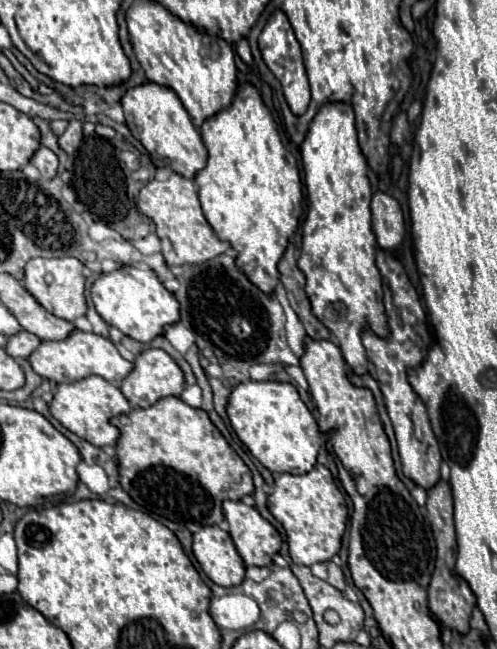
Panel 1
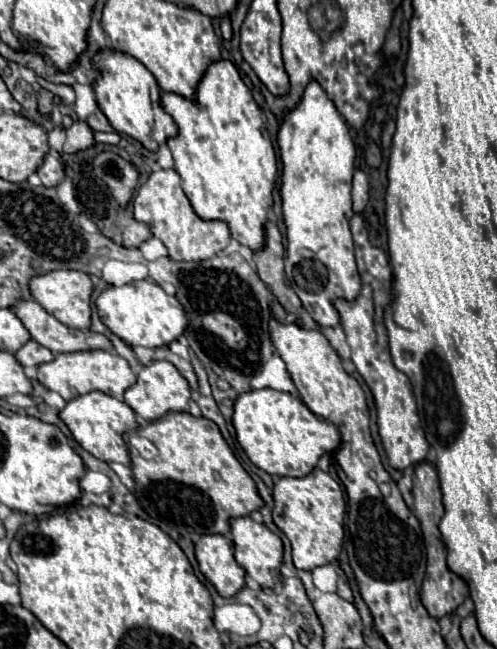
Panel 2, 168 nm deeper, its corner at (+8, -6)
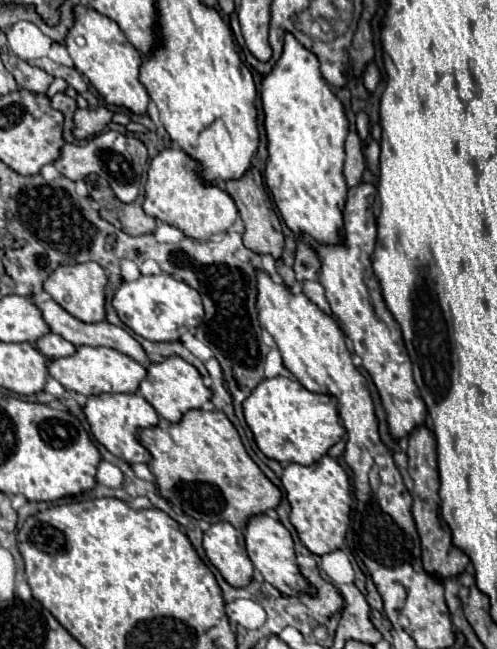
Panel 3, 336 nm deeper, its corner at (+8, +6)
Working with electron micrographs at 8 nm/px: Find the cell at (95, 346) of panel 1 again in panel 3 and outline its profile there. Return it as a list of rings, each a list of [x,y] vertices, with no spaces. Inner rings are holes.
[[[78,346],[72,356],[50,360],[48,372],[64,388],[84,396],[102,394],[102,392],[136,392],[138,384],[146,376],[146,368],[136,360],[132,360],[130,356],[112,348],[92,348],[92,346]]]

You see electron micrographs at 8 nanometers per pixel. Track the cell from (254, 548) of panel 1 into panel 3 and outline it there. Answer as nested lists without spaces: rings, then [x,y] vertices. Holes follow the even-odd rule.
[[[266,514],[248,518],[244,528],[244,540],[246,540],[248,558],[252,560],[254,568],[260,570],[260,574],[268,584],[272,584],[274,588],[278,588],[282,594],[288,594],[288,596],[294,596],[294,592],[310,592],[310,588],[306,588],[306,580],[302,580],[302,574],[298,572],[292,536],[282,526],[280,520],[272,520]]]

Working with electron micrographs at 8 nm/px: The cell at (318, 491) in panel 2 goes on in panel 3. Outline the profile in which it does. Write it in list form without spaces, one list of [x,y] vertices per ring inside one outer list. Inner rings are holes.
[[[330,456],[310,466],[288,464],[282,474],[282,486],[290,502],[290,522],[298,532],[302,544],[316,556],[338,550],[344,544],[346,528],[350,522],[350,480],[344,468]]]

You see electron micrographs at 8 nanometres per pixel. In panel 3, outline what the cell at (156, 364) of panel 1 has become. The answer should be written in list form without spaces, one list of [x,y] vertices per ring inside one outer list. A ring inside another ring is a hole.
[[[168,356],[162,362],[150,364],[146,378],[138,386],[138,392],[152,404],[158,416],[168,422],[178,422],[184,412],[200,408],[212,396],[212,392],[202,384],[202,376],[198,374],[198,370],[180,356]]]

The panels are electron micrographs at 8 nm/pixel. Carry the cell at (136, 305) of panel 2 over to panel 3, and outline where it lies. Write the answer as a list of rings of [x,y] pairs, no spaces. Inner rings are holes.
[[[168,274],[158,276],[140,276],[132,282],[122,282],[112,296],[112,306],[118,318],[132,328],[138,336],[154,342],[176,342],[188,330],[194,330],[202,316],[202,300],[194,288],[186,282],[174,280]]]

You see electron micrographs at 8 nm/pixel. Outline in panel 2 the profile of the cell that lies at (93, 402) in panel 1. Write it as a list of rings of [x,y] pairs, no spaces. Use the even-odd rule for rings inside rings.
[[[90,392],[70,400],[66,408],[60,412],[60,418],[66,422],[76,442],[98,460],[132,466],[128,446],[124,442],[124,434],[134,432],[138,428],[138,422],[136,422],[136,412],[126,402],[102,392]]]

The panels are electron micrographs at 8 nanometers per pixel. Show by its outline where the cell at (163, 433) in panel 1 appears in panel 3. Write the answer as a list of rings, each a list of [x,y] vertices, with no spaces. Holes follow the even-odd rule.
[[[188,410],[180,422],[158,424],[146,428],[144,434],[158,446],[158,450],[148,450],[152,456],[148,468],[156,476],[158,494],[170,500],[170,504],[180,506],[186,516],[208,522],[226,520],[234,528],[244,528],[250,516],[278,506],[280,490],[248,456],[224,412]]]

